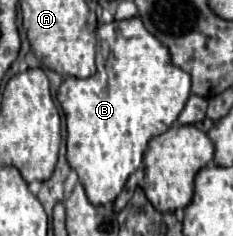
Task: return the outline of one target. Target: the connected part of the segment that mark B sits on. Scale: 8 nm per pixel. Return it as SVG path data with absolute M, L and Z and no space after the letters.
M136 16L136 18L128 18L128 20L120 22L120 24L122 24L122 26L120 26L120 32L122 32L120 36L126 36L126 38L120 38L120 40L114 44L116 48L110 50L110 56L108 56L108 60L106 60L104 74L102 74L102 76L96 74L96 76L90 76L90 78L86 78L86 80L82 80L82 78L66 78L66 80L60 84L60 88L58 88L58 102L60 102L60 106L62 106L64 114L66 114L68 164L72 166L72 170L76 170L76 174L78 174L78 178L80 178L84 190L86 190L86 196L88 196L90 202L96 204L96 206L98 206L98 204L108 204L108 202L114 202L114 200L116 200L116 196L118 196L118 194L122 192L122 188L126 186L128 176L130 176L136 168L140 168L140 164L142 164L142 160L144 160L144 152L146 152L146 148L148 148L148 142L150 142L152 138L164 134L164 132L176 122L178 114L182 112L182 108L184 108L184 104L186 104L186 100L188 100L188 96L190 96L190 74L186 74L182 68L178 68L178 66L172 64L168 48L166 48L154 34L150 34L150 32L144 28L142 20Z

